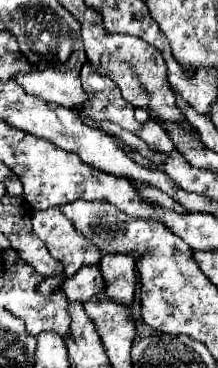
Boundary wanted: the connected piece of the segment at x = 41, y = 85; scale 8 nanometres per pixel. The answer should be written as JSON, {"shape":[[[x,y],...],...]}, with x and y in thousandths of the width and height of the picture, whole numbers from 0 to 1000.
{"shape":[[[193,190],[193,196],[128,196],[83,201],[73,223],[128,250],[174,266],[202,266],[211,277],[275,283],[294,293],[367,288],[385,277],[385,239],[367,234],[367,201],[349,190]]]}

